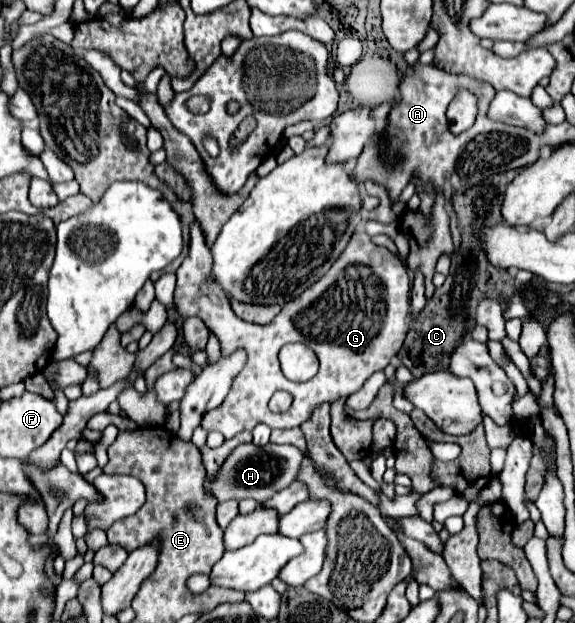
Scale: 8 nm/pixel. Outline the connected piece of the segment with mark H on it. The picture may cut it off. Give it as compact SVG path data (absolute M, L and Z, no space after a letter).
M252 443L240 445L226 459L218 477L214 481L208 481L210 491L218 497L218 501L226 501L232 497L240 501L252 497L258 503L262 503L296 479L300 461L302 461L302 451L296 449L294 445L272 445L272 443L268 443L266 447L256 447Z

